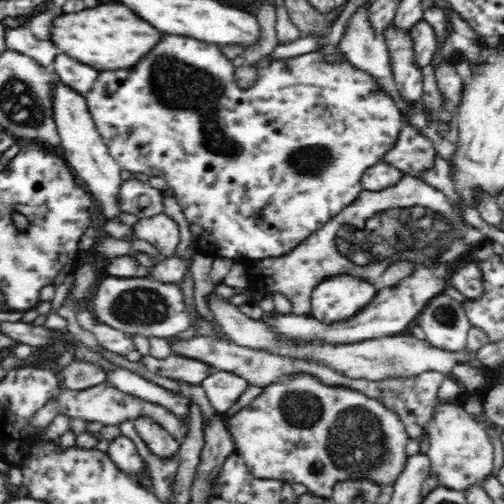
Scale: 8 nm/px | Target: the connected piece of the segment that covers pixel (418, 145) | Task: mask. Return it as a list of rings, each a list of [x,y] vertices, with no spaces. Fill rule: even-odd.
[[[404,125],[395,146],[384,156],[382,162],[398,167],[403,175],[416,177],[426,174],[436,158],[432,142],[414,127]]]

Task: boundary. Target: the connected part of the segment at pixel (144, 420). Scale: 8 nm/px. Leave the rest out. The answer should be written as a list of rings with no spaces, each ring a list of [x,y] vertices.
[[[140,415],[133,423],[136,432],[156,456],[167,460],[178,454],[180,440],[175,439],[151,416]]]

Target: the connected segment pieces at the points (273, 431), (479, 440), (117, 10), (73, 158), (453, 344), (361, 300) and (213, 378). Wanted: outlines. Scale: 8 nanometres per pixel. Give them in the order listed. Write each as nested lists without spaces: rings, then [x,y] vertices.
[[[306,373],[273,382],[263,389],[248,406],[229,417],[227,428],[235,444],[235,453],[244,459],[256,478],[303,484],[312,495],[325,498],[333,494],[333,485],[341,480],[368,479],[382,487],[394,486],[406,464],[406,443],[410,438],[400,417],[382,402],[358,391],[325,385]]]
[[[440,402],[431,417],[430,424],[427,424],[430,447],[426,454],[430,459],[429,472],[438,478],[438,485],[464,494],[470,485],[483,486],[483,480],[492,474],[494,468],[494,449],[485,428],[456,402]]]
[[[102,4],[78,14],[64,14],[54,20],[52,42],[68,56],[96,70],[127,69],[138,64],[160,40],[162,32],[136,16],[124,4]]]
[[[51,77],[51,80],[55,81],[52,89],[53,122],[56,123],[57,134],[60,135],[63,159],[95,199],[96,205],[101,207],[101,213],[106,220],[118,220],[117,216],[121,210],[117,205],[117,200],[120,184],[123,182],[122,168],[109,154],[109,149],[96,129],[85,95],[70,89],[57,77]]]
[[[448,294],[429,299],[424,310],[417,315],[426,340],[436,348],[456,352],[466,349],[467,334],[471,329],[466,308]]]
[[[329,275],[313,287],[312,314],[328,323],[350,318],[376,296],[378,289],[378,284],[357,275]]]
[[[211,367],[211,375],[201,382],[201,387],[217,414],[226,414],[228,408],[246,392],[248,385],[249,382],[236,373],[214,367]]]

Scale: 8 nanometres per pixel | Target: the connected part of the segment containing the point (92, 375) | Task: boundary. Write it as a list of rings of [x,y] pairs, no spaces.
[[[74,359],[68,366],[62,367],[61,386],[70,389],[87,389],[106,379],[106,369],[98,363]]]

